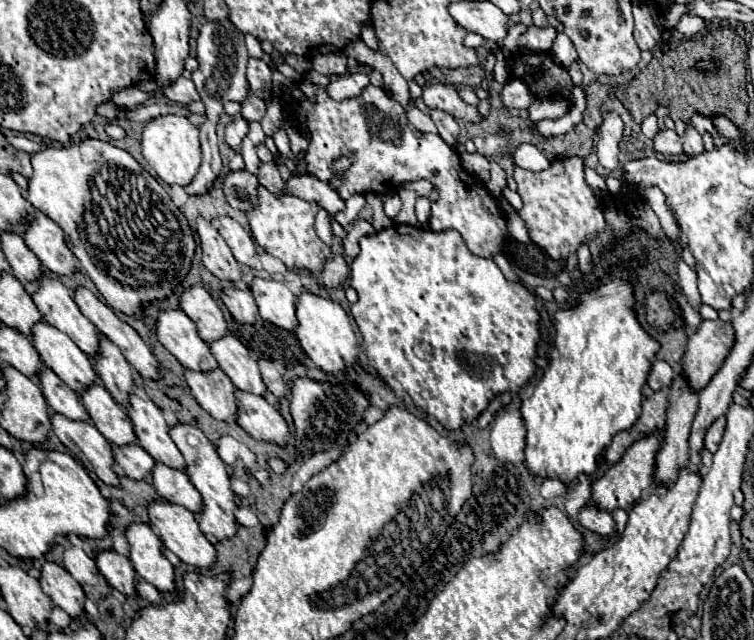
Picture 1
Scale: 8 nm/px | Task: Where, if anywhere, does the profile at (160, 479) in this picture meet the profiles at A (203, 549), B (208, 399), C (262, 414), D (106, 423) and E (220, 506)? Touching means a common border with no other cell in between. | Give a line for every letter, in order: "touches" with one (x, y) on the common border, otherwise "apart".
A: touches (179, 504)
B: apart
C: apart
D: apart
E: touches (195, 488)

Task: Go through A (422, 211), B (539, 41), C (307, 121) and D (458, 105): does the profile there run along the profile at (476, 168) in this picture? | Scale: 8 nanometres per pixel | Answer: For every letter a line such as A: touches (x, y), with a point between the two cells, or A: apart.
A: apart
B: apart
C: touches (469, 172)
D: apart

